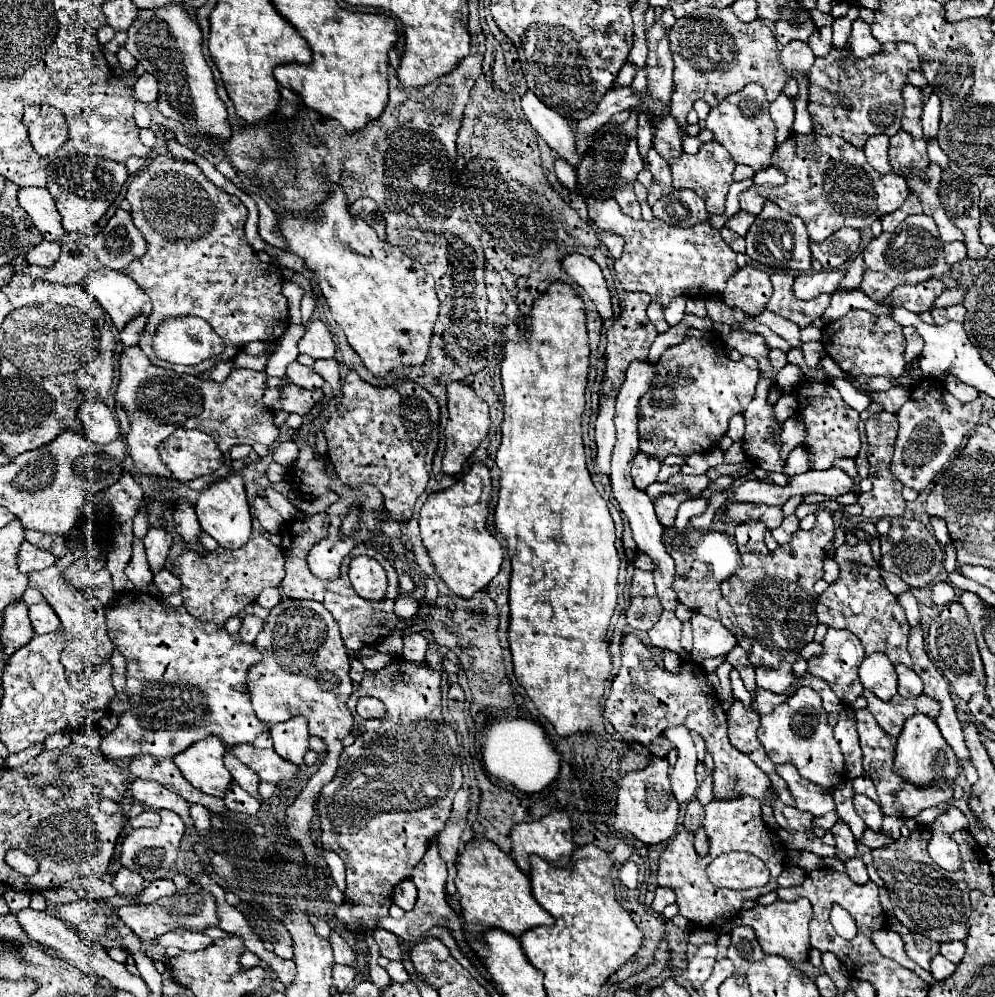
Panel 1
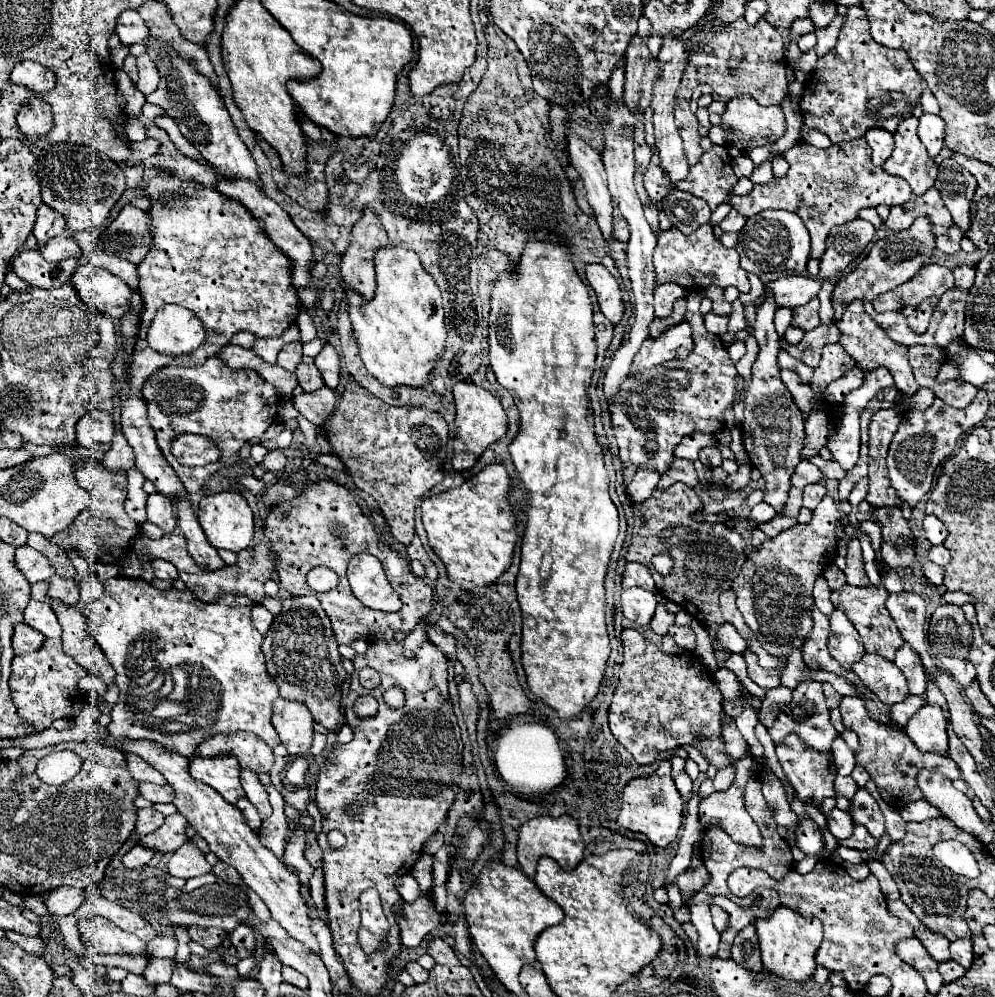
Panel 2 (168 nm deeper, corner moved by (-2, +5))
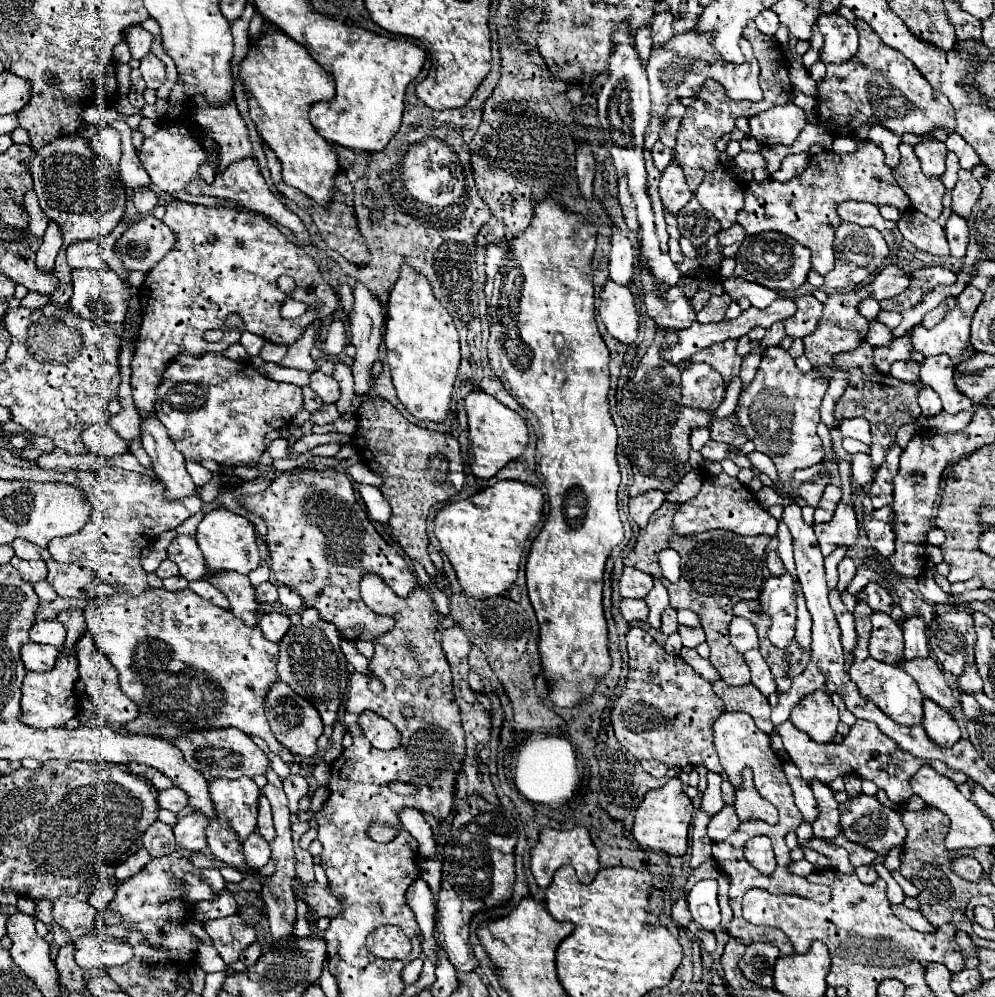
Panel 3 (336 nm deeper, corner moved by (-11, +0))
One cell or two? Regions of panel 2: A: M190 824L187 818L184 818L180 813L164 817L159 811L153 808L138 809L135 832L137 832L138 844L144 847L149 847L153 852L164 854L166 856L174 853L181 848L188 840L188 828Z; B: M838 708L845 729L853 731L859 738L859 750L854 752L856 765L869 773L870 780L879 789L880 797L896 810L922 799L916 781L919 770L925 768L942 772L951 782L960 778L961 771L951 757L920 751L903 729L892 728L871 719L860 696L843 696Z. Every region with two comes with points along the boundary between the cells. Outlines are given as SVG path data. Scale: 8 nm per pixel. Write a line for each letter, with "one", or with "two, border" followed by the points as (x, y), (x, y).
A: two, border (164, 817), (161, 824), (152, 832), (139, 836)
B: one

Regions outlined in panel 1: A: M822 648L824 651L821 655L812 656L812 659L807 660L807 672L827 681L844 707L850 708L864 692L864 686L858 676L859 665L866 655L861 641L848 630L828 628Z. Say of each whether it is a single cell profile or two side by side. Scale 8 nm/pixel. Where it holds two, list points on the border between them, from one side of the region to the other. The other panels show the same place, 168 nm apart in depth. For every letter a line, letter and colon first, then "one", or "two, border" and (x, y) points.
A: one

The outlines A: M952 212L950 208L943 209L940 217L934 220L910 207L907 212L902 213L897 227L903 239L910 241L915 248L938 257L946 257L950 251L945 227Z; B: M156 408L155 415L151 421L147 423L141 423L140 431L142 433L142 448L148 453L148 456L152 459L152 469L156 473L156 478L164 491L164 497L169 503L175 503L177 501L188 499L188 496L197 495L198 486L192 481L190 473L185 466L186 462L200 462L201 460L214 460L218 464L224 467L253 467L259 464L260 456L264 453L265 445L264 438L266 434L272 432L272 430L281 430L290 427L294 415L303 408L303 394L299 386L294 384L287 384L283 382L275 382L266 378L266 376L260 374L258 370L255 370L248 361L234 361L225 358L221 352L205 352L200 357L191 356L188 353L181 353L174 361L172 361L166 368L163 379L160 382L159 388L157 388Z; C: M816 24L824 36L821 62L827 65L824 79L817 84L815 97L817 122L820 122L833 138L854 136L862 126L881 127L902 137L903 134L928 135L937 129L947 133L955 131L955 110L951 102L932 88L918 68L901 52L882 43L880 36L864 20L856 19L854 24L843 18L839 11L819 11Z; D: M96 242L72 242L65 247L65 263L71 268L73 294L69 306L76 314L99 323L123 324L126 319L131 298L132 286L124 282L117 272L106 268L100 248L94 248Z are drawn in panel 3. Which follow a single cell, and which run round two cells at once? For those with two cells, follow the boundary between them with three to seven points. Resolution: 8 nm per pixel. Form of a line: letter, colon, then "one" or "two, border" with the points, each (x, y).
A: one
B: two, border (154, 418), (165, 427), (171, 442), (187, 461)
C: two, border (854, 24), (858, 35), (856, 51), (840, 63), (831, 62), (827, 65)
D: two, border (106, 268), (101, 270), (71, 269)

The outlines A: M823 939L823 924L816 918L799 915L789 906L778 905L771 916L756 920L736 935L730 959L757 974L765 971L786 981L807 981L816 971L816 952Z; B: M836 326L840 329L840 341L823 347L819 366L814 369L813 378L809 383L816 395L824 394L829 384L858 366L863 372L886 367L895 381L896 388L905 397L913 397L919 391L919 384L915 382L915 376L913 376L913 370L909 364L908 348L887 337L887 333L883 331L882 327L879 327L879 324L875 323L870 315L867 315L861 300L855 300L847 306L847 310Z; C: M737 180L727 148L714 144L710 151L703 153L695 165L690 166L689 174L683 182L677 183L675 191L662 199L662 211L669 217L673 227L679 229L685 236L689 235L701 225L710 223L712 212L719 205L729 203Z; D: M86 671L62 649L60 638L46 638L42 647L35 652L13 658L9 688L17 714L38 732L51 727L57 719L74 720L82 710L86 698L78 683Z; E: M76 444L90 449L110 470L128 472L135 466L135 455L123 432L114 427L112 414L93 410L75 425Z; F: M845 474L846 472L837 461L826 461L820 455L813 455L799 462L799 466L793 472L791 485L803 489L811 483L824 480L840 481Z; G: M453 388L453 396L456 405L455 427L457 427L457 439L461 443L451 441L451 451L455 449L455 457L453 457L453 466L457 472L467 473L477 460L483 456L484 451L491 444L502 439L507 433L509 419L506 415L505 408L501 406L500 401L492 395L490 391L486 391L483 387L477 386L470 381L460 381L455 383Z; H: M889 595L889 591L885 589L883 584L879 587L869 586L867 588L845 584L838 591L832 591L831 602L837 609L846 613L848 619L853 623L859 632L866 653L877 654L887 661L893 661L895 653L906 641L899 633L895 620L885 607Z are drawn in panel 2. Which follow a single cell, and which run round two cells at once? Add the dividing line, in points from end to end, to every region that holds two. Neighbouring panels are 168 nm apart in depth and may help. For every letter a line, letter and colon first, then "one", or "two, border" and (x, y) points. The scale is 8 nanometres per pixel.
A: two, border (754, 924), (759, 947), (764, 970)
B: two, border (837, 342), (848, 353), (858, 365)
C: two, border (676, 188), (701, 198), (711, 212)
D: one
E: two, border (114, 427), (110, 446), (100, 458)
F: two, border (805, 460), (808, 460), (820, 472), (823, 480)
G: one
H: one

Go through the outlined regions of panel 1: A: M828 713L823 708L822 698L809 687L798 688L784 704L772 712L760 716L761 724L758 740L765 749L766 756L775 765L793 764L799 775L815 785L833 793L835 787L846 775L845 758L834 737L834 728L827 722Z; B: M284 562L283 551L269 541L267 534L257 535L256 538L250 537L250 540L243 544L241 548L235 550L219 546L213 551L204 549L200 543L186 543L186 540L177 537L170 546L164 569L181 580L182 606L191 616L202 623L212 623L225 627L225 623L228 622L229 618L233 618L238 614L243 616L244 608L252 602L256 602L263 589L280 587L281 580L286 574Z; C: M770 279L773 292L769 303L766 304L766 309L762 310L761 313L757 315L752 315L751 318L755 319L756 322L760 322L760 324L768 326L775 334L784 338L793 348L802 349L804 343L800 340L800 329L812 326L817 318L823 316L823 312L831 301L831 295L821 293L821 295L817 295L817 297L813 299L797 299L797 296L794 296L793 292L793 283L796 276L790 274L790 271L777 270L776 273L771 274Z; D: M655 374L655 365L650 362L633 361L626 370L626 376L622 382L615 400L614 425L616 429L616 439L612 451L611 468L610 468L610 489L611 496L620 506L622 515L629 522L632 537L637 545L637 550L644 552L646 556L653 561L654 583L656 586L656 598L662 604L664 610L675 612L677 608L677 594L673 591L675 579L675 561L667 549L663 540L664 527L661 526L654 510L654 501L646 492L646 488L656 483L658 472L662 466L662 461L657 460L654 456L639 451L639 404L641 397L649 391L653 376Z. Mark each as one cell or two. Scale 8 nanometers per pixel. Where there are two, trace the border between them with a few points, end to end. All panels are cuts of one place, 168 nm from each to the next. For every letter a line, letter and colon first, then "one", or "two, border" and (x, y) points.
A: one
B: one
C: two, border (765, 309), (790, 319), (800, 328)
D: two, border (638, 450), (631, 462), (629, 473), (632, 481), (643, 491)

